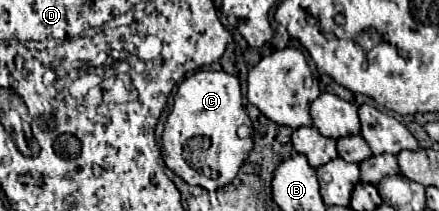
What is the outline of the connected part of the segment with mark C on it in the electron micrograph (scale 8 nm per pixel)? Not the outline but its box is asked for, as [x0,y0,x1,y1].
[162,71,253,191]

